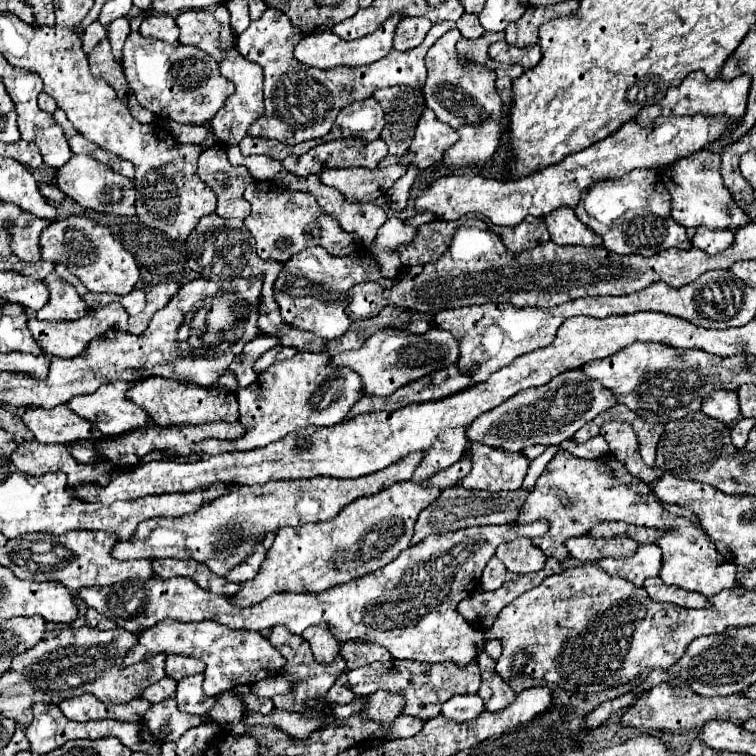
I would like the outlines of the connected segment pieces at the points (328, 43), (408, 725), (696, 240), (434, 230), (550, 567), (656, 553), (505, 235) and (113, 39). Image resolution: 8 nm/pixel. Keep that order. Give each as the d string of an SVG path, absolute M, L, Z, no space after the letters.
M394 14L394 16L386 18L384 24L378 30L374 30L372 34L362 36L358 40L350 40L350 42L338 38L334 32L308 34L308 36L304 36L298 42L298 46L294 50L294 58L300 60L306 66L314 66L314 68L322 68L322 70L330 70L330 68L336 68L336 66L364 66L364 64L372 64L372 62L384 58L392 50L394 30L396 30L396 26L398 26L398 22L402 18L404 18L402 14Z
M398 716L396 720L392 720L388 724L388 740L398 740L398 738L410 738L412 734L420 732L424 722L420 722L418 718L408 718L408 716Z
M698 228L692 238L692 246L706 252L706 254L720 254L732 242L734 242L734 232L728 232L728 230Z
M434 220L422 224L412 244L400 248L400 258L404 266L416 266L438 260L450 246L452 240L452 222Z
M548 558L544 568L532 574L520 574L518 578L504 582L498 590L494 592L474 592L468 598L464 598L464 602L458 604L458 612L480 632L486 632L492 628L494 620L498 618L500 610L510 604L510 600L514 600L516 596L520 596L526 590L532 590L534 586L538 586L546 576L552 574L562 574L564 568L560 562L556 562L554 558Z
M644 544L644 546L638 546L636 556L632 560L620 562L620 560L612 560L612 558L604 558L604 560L600 560L600 568L608 574L626 578L634 586L642 586L644 578L660 574L662 550L656 544Z
M528 216L524 218L518 226L508 228L508 226L496 226L496 234L502 238L504 246L518 254L524 250L532 250L538 244L544 244L550 240L550 234L544 226L542 218L536 216Z
M120 18L116 22L112 22L112 26L108 26L108 42L112 46L112 54L118 60L118 64L122 62L122 46L124 46L124 38L130 32L130 24L126 18Z

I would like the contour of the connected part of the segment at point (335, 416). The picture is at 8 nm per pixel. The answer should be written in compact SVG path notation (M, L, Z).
M298 352L294 358L290 360L282 360L272 364L264 374L260 374L256 378L256 382L252 382L250 386L244 388L239 387L236 391L239 404L239 420L246 428L244 436L234 438L234 440L218 440L218 438L208 438L202 442L194 442L190 444L192 456L196 458L204 458L204 456L212 456L218 452L228 452L228 450L252 450L252 448L262 448L268 446L280 438L284 438L288 432L306 428L310 424L314 426L334 426L336 422L342 422L346 418L346 414L350 412L350 408L358 402L360 394L360 378L356 378L356 374L352 374L352 370L332 370L328 366L328 358L326 354L310 354L310 352Z

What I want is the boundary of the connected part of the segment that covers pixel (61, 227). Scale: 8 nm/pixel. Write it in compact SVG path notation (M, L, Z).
M70 216L50 222L40 234L40 252L42 260L72 266L72 274L90 292L112 292L124 296L132 292L140 276L134 256L124 250L120 240L116 240L106 226L100 226L86 216Z

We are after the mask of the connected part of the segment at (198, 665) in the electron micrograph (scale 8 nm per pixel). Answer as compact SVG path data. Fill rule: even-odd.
M170 654L166 658L166 674L180 680L188 674L198 674L204 670L204 662L192 656L182 656L182 654Z

